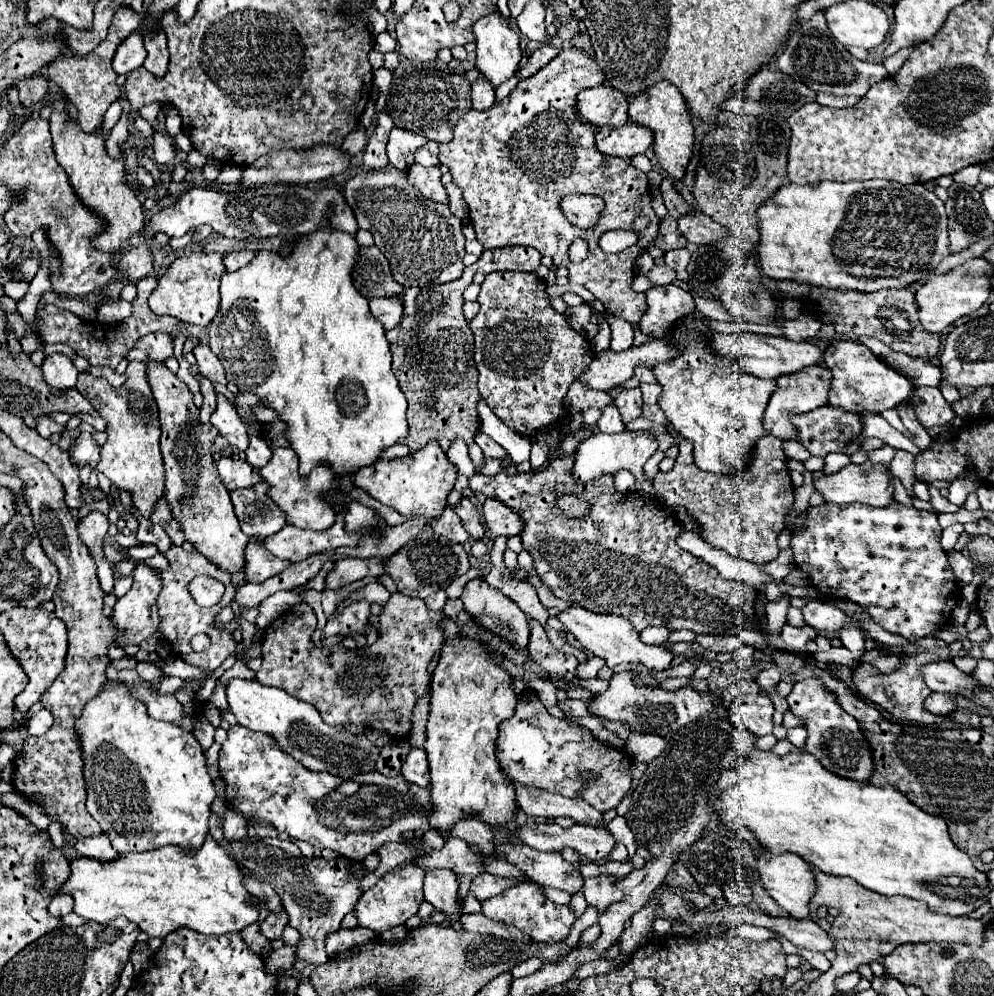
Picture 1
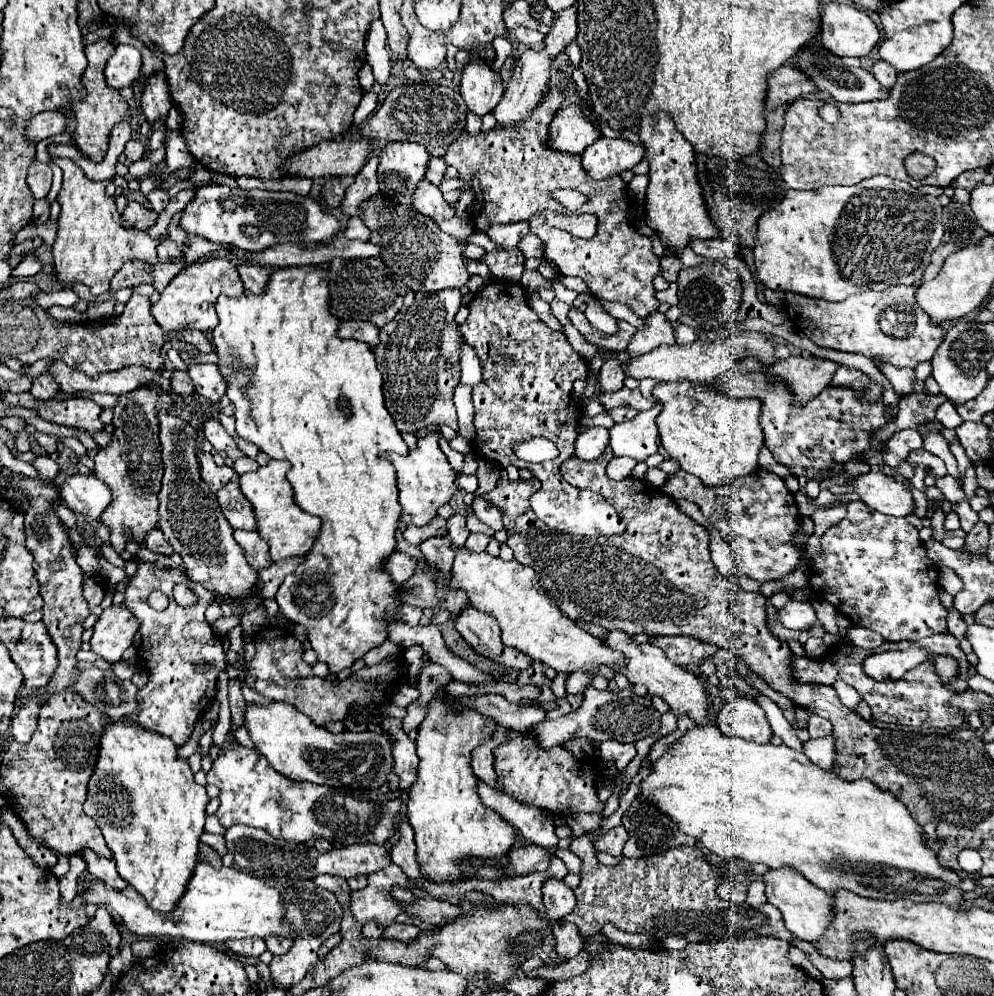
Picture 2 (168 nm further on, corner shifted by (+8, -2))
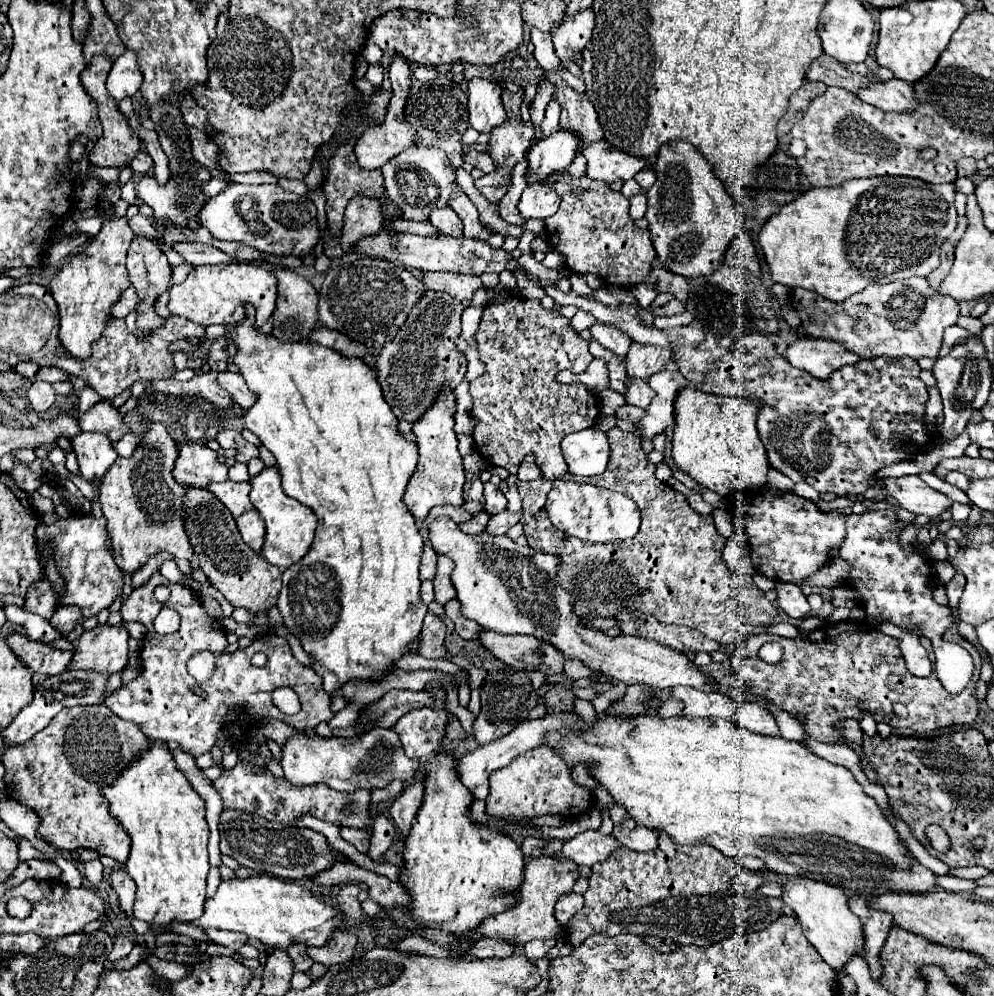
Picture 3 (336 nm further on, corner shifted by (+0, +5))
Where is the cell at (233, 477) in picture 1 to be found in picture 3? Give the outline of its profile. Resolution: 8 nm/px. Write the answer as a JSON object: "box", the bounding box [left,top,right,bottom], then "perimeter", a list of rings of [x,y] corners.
{"box":[173,443,227,487],"perimeter":[[[183,443],[179,447],[179,455],[175,459],[175,467],[173,467],[173,479],[183,485],[183,487],[207,487],[213,481],[225,481],[227,479],[227,465],[217,461],[217,453],[211,451],[207,445],[203,443]]]}

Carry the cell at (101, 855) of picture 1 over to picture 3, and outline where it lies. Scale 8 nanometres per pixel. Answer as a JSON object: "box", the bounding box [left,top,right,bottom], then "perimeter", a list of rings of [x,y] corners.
{"box":[111,871,135,917],"perimeter":[[[113,871],[111,873],[111,887],[117,893],[119,907],[131,917],[133,915],[133,899],[135,899],[135,881],[125,871]]]}

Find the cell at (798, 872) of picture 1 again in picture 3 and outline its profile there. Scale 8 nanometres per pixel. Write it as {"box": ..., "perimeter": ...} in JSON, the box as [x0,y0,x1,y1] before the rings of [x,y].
{"box":[783,877,863,971],"perimeter":[[[791,877],[783,885],[783,901],[799,917],[807,941],[835,971],[843,969],[855,955],[863,955],[863,927],[859,917],[847,907],[847,897],[839,887],[807,877]]]}

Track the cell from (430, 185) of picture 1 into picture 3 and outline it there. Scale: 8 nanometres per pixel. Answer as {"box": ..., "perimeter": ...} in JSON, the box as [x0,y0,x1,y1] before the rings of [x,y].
{"box":[429,207,463,237],"perimeter":[[[449,207],[433,209],[429,221],[431,221],[433,227],[437,227],[437,231],[441,235],[451,235],[451,237],[461,237],[463,235],[463,223],[459,223],[459,217]]]}

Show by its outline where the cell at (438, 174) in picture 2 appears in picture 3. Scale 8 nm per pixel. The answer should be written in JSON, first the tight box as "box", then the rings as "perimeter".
{"box":[451,189,491,241],"perimeter":[[[459,189],[453,199],[451,199],[451,209],[459,215],[459,219],[463,221],[463,227],[465,227],[465,237],[471,237],[471,239],[481,239],[481,241],[487,241],[491,237],[491,233],[479,225],[479,219],[477,219],[477,209],[475,205],[469,201],[469,197]]]}

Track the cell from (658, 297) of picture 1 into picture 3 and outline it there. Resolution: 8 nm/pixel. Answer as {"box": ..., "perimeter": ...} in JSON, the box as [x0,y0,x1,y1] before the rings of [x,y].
{"box":[627,343,671,379],"perimeter":[[[633,343],[627,353],[627,377],[629,379],[649,379],[651,375],[663,371],[669,359],[671,359],[669,349]]]}

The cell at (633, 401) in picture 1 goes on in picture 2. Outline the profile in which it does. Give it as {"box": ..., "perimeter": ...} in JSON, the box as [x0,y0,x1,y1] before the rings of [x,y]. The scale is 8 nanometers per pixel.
{"box":[599,356,625,392],"perimeter":[[[611,356],[601,366],[601,372],[599,372],[599,390],[601,392],[615,392],[615,390],[623,388],[625,374],[623,374],[623,370],[619,366],[621,364],[619,364],[619,360],[615,356]]]}

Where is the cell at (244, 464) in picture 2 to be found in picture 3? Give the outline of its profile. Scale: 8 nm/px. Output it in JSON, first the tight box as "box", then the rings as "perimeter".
{"box":[229,463,249,481],"perimeter":[[[235,463],[231,469],[229,469],[229,479],[231,481],[247,481],[249,475],[247,475],[247,465],[245,463]]]}

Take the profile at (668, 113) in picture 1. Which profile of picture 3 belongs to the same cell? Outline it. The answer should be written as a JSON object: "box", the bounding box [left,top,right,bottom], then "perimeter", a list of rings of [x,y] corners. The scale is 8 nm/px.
{"box":[645,141,741,279],"perimeter":[[[671,141],[661,147],[657,157],[657,181],[647,193],[647,211],[645,219],[649,221],[649,233],[653,247],[657,251],[657,259],[663,263],[663,267],[671,273],[679,273],[687,279],[695,279],[701,275],[711,275],[723,265],[723,255],[729,245],[729,241],[735,237],[735,233],[741,231],[741,217],[735,209],[733,199],[725,193],[723,183],[713,175],[711,165],[691,147],[691,143],[685,141]]]}

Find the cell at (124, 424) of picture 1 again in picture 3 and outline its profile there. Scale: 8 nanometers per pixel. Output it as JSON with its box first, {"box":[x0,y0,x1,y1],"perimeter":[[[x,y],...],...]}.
{"box":[101,421,195,573],"perimeter":[[[147,421],[151,431],[145,435],[133,457],[119,457],[101,481],[101,509],[107,517],[107,531],[115,551],[115,563],[123,573],[135,573],[155,553],[171,553],[177,559],[193,561],[195,553],[183,523],[185,489],[175,483],[171,471],[177,459],[177,445],[165,425]]]}

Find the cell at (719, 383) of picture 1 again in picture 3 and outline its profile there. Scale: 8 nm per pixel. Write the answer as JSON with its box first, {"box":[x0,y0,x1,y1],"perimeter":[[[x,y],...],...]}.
{"box":[673,387,769,497],"perimeter":[[[685,387],[675,401],[675,429],[673,429],[673,461],[695,479],[701,487],[711,489],[721,497],[735,491],[763,487],[769,471],[765,447],[757,433],[757,405],[745,403],[737,397],[709,395]]]}

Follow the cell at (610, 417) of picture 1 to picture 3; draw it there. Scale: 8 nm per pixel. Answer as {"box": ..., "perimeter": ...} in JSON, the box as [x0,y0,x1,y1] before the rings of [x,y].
{"box":[561,427,609,477],"perimeter":[[[597,427],[567,435],[561,441],[561,451],[567,461],[567,471],[571,475],[593,477],[607,467],[609,443],[607,435]]]}

